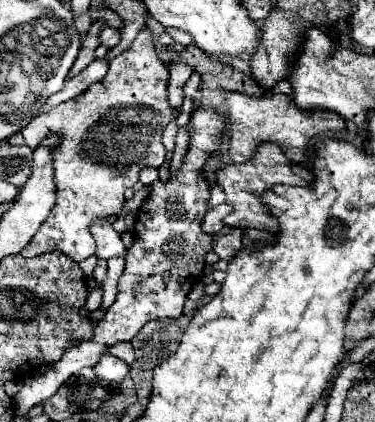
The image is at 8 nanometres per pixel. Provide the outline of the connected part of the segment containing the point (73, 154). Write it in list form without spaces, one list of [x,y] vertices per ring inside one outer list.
[[[143,28],[131,48],[121,56],[111,60],[107,76],[91,84],[77,100],[63,102],[49,112],[39,114],[31,120],[27,128],[21,130],[27,146],[39,146],[39,142],[51,134],[61,134],[61,146],[55,150],[55,184],[57,184],[57,204],[53,206],[51,214],[33,238],[33,244],[25,248],[25,256],[39,256],[51,250],[61,250],[75,262],[85,260],[95,254],[95,242],[89,234],[91,220],[105,220],[111,214],[119,214],[123,208],[123,192],[137,184],[139,172],[143,166],[159,168],[165,160],[165,146],[161,142],[165,126],[175,118],[175,108],[167,100],[167,84],[169,84],[169,68],[157,58],[153,46],[153,34],[149,28]]]

